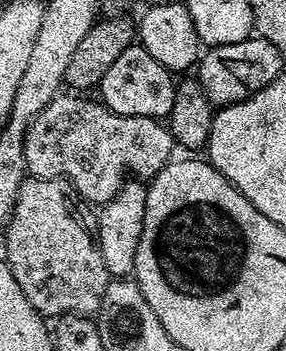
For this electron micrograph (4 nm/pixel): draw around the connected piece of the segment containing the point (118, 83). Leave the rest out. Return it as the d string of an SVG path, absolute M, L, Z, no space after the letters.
M134 44L115 59L111 68L107 68L99 87L99 98L116 114L165 120L171 112L176 91L175 78L171 71L163 68L163 64L159 64L159 60L151 56L151 52L147 52L139 44Z

